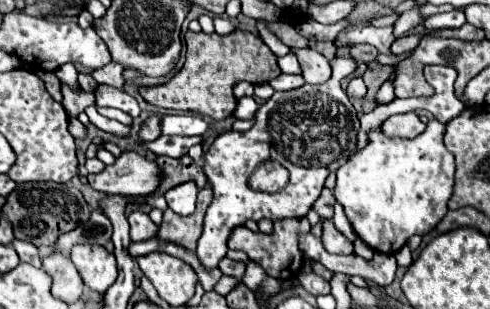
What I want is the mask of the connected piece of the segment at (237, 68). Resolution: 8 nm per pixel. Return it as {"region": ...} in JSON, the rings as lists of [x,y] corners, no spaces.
{"region":[[[233,31],[231,35],[217,35],[217,33],[185,33],[187,43],[187,59],[181,71],[177,71],[167,83],[157,87],[139,87],[141,97],[157,107],[163,109],[177,109],[177,111],[197,111],[211,119],[225,119],[229,117],[235,107],[237,99],[233,97],[233,85],[239,81],[247,81],[251,85],[269,83],[275,79],[281,69],[277,57],[271,49],[253,33],[249,31]]]}

